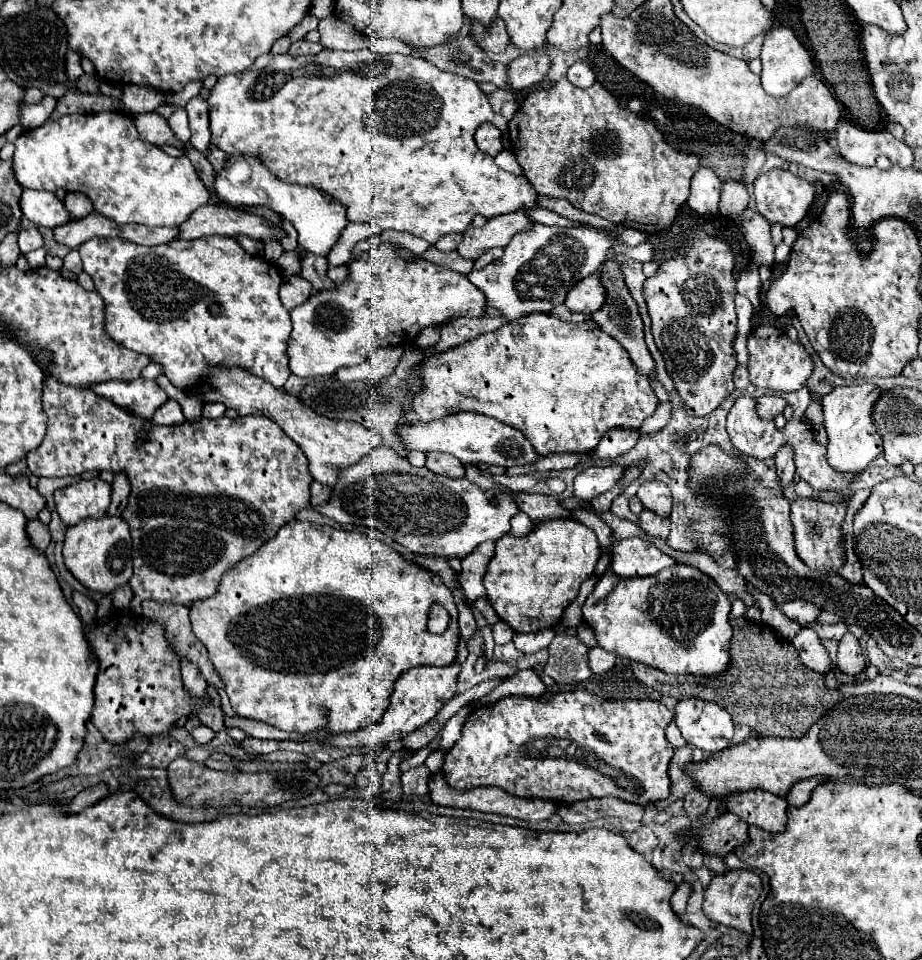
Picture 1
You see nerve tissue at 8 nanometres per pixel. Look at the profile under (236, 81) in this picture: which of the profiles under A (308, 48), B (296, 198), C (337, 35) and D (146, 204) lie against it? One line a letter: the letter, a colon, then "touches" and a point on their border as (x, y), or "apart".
A: touches (304, 54)
B: touches (295, 182)
C: touches (346, 50)
D: apart

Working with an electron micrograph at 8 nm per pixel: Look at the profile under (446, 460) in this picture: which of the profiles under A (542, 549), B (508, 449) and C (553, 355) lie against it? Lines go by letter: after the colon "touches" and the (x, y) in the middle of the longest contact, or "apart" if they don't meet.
A: apart
B: touches (448, 453)
C: apart

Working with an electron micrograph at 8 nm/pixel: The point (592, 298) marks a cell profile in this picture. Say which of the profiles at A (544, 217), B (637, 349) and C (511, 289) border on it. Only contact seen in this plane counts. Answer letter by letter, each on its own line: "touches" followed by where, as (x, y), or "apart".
A: apart
B: touches (604, 293)
C: touches (576, 284)

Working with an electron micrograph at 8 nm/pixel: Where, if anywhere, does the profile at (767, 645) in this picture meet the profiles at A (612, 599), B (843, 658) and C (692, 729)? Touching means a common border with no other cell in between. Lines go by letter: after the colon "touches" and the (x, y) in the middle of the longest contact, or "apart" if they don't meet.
A: touches (693, 674)
B: apart
C: touches (712, 702)

